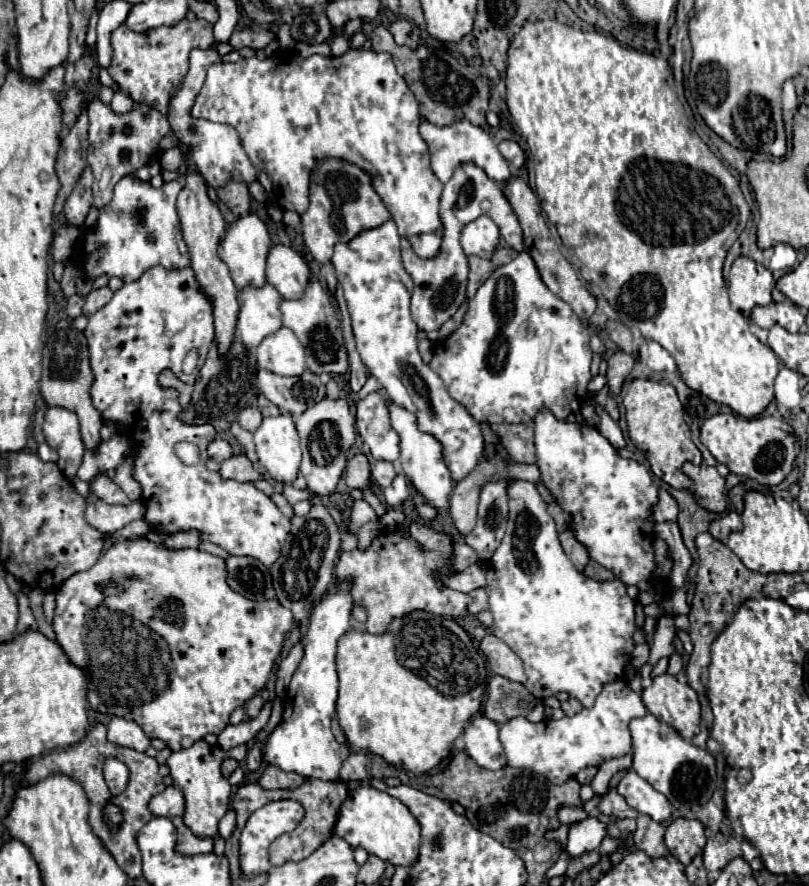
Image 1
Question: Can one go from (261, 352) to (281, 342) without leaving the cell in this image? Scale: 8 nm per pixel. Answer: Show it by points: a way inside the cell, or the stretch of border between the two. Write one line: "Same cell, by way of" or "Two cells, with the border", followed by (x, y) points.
Same cell, by way of (269, 343)

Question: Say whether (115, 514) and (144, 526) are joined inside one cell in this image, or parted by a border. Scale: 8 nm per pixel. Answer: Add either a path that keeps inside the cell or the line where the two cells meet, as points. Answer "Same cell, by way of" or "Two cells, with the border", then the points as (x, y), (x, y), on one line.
Two cells, with the border (112, 536), (115, 532), (122, 530), (124, 527), (127, 527), (128, 523), (131, 523), (132, 521), (145, 519)

